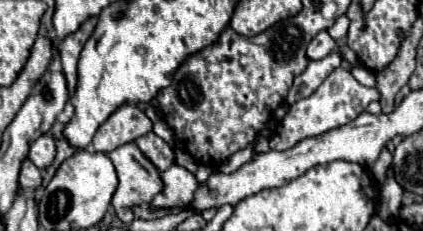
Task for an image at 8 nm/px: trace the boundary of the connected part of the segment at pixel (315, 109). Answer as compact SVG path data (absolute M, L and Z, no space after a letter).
M339 67L317 87L317 91L313 95L299 99L291 105L289 113L281 119L275 135L269 139L269 147L277 149L277 151L285 151L285 149L293 147L295 143L299 143L301 139L317 137L325 131L337 129L341 125L353 121L359 113L363 113L371 101L379 101L379 99L381 99L381 95L377 89L357 83L349 71Z

